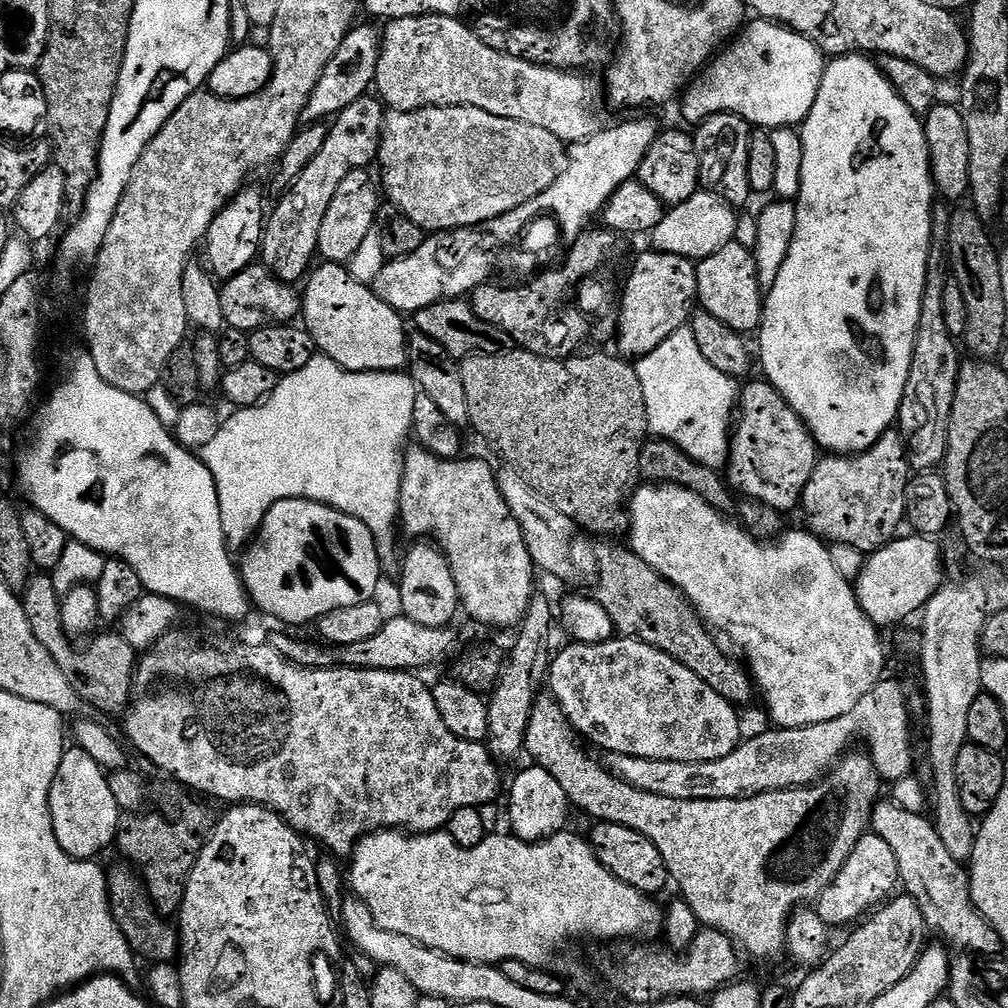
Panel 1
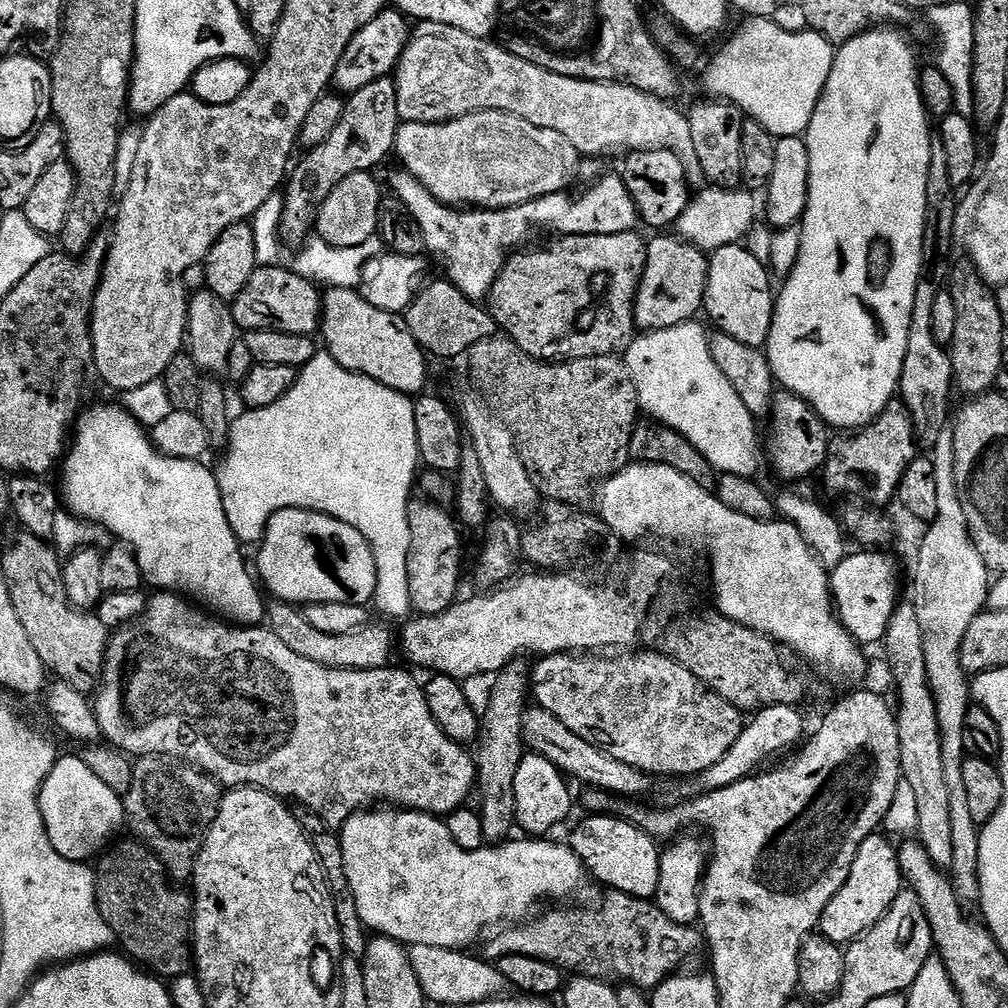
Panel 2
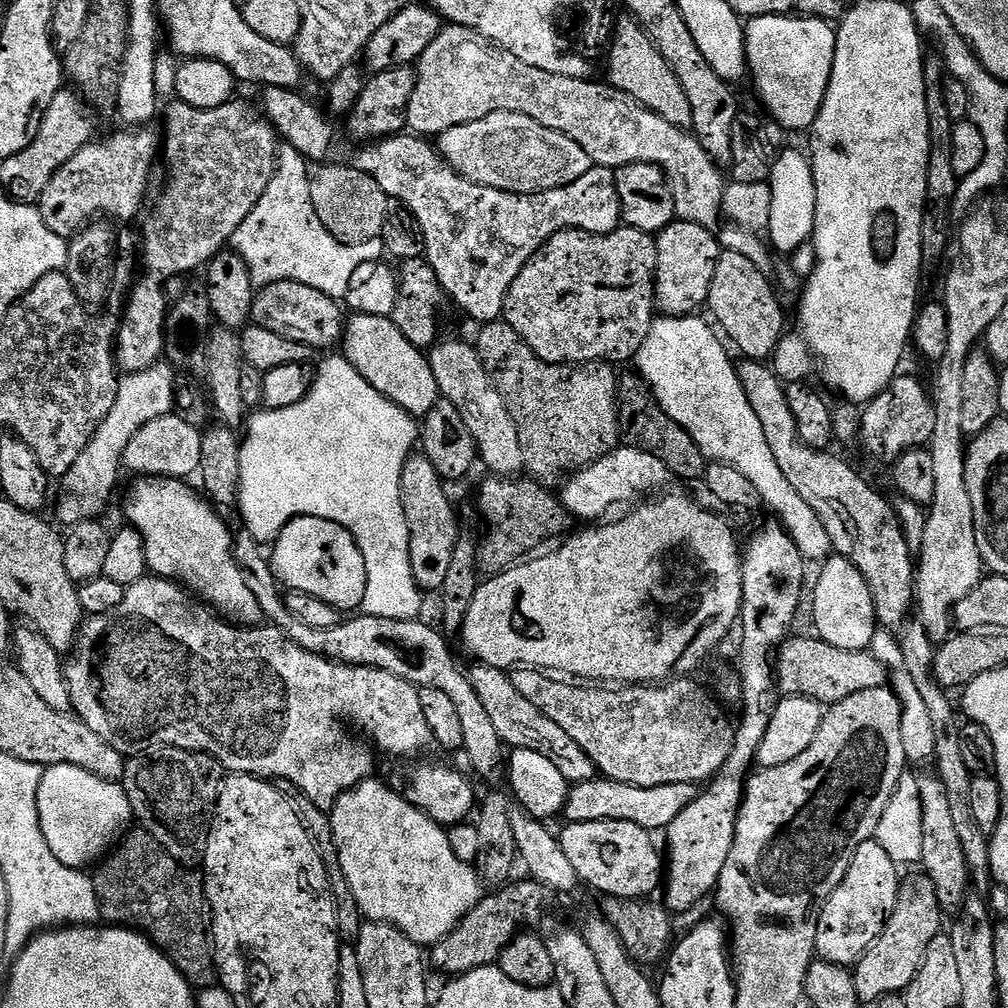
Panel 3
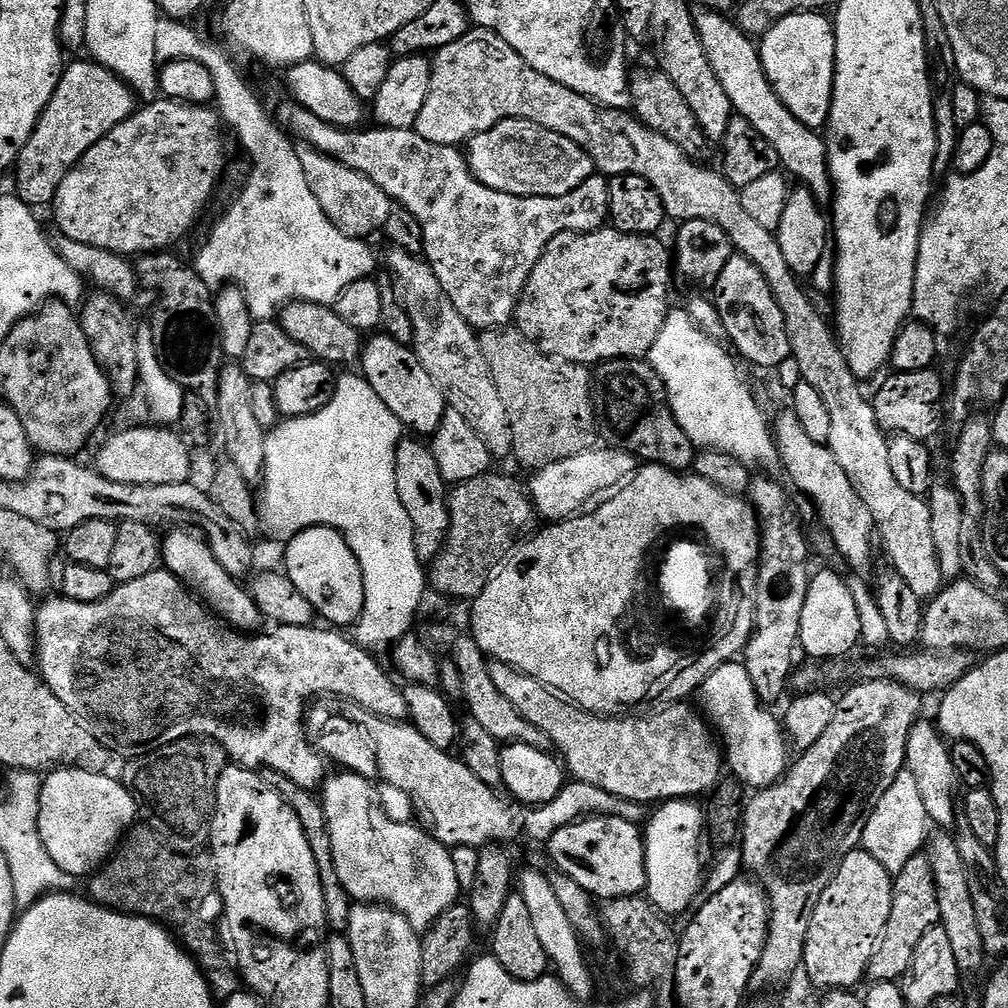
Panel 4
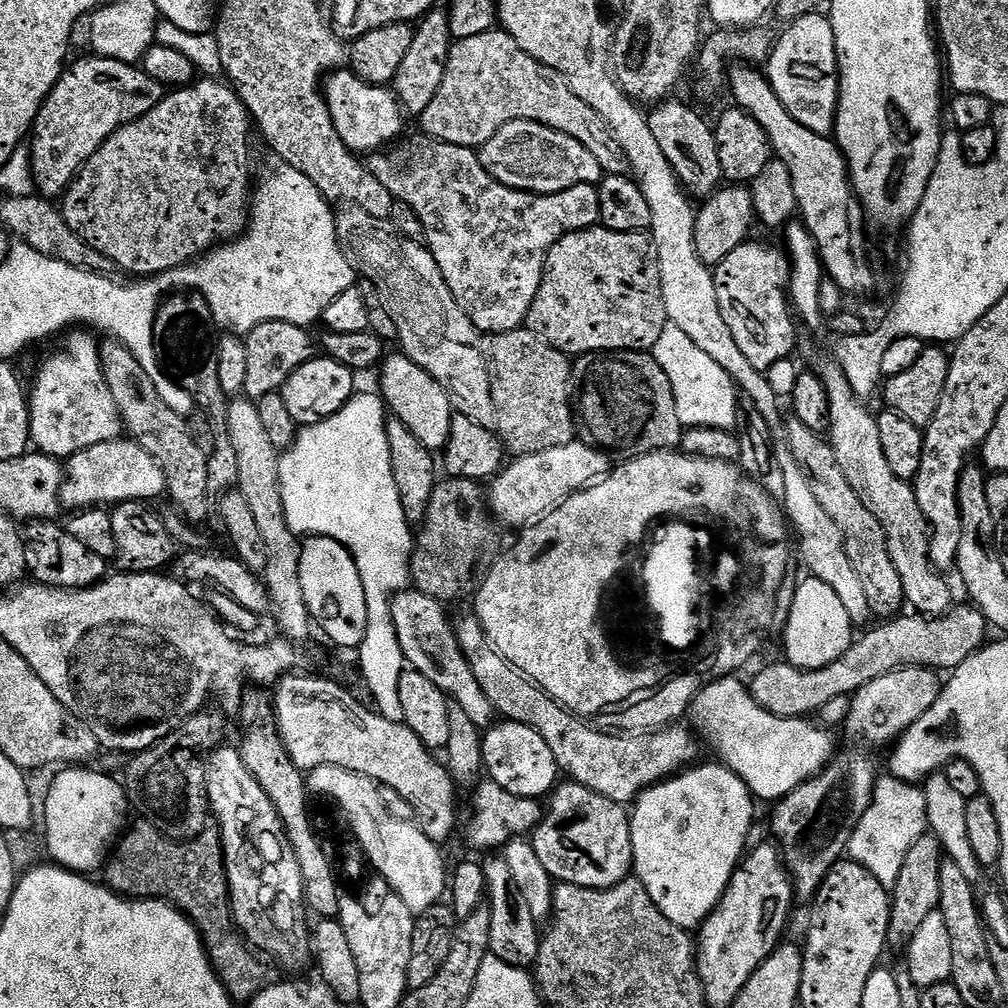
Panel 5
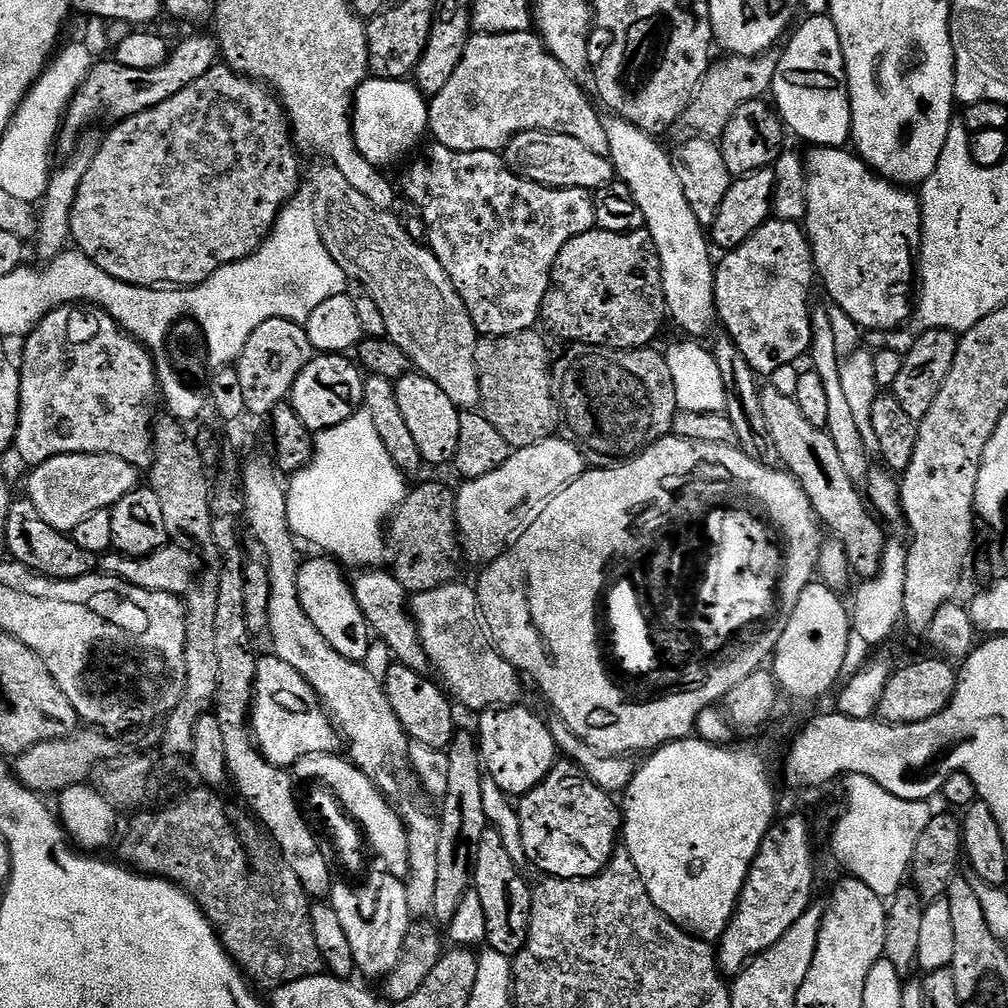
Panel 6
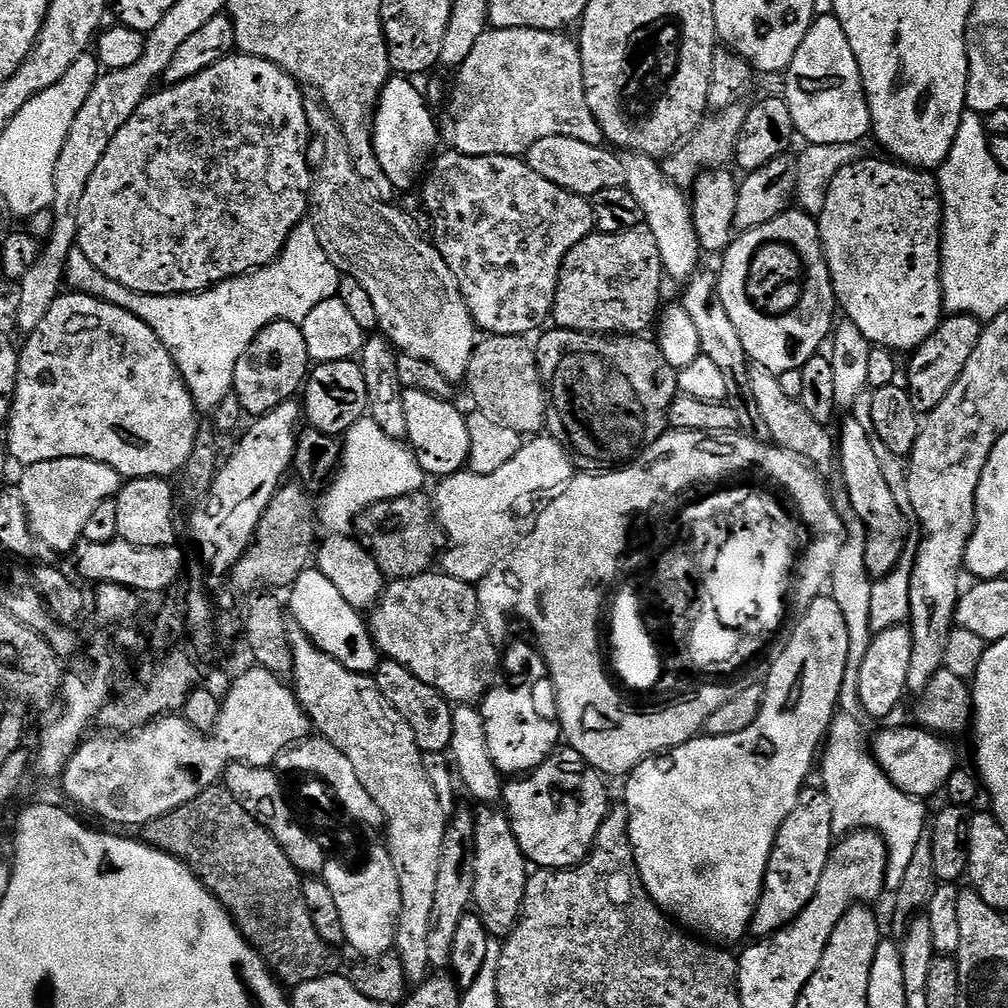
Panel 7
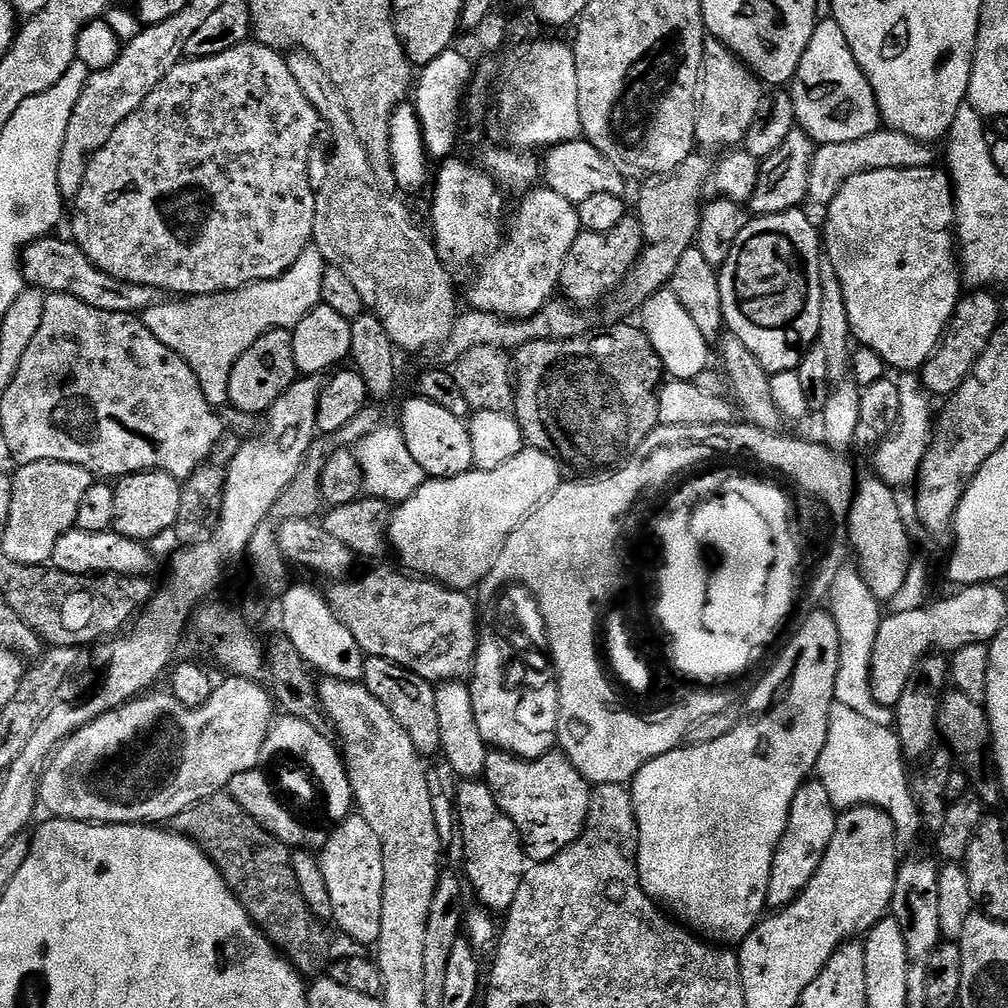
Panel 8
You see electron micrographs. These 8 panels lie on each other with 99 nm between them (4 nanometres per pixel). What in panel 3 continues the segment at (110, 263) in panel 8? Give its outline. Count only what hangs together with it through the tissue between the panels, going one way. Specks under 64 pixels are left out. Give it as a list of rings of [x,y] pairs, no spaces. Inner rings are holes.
[[[141,126],[135,130],[123,130],[116,132],[109,140],[87,144],[54,178],[50,178],[50,186],[40,195],[38,207],[42,214],[42,222],[54,230],[54,234],[71,238],[82,228],[89,224],[107,218],[109,221],[132,220],[136,215],[141,215],[140,207],[144,204],[144,195],[148,192],[148,179],[152,176],[152,167],[158,164],[158,136],[152,133],[153,129]]]

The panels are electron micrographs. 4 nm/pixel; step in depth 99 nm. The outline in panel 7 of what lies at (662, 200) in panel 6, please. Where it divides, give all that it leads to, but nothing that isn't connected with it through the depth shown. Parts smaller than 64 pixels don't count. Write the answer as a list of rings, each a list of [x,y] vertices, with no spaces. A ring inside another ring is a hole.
[[[628,154],[623,157],[623,162],[626,170],[626,186],[630,194],[634,194],[638,206],[642,206],[644,224],[658,242],[665,273],[680,280],[679,282],[687,281],[688,277],[697,271],[699,264],[696,263],[699,262],[700,256],[702,257],[689,199],[681,189],[668,181],[663,167],[653,157]]]

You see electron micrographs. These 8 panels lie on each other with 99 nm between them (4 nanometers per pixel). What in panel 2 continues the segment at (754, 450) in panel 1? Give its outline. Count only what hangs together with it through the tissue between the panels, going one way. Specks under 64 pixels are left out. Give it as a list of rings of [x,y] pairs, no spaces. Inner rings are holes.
[[[777,391],[772,397],[772,433],[766,436],[766,456],[772,459],[772,468],[784,480],[804,480],[812,471],[823,469],[828,457],[828,445],[830,443],[830,429],[813,408],[802,398],[795,396],[793,392]]]

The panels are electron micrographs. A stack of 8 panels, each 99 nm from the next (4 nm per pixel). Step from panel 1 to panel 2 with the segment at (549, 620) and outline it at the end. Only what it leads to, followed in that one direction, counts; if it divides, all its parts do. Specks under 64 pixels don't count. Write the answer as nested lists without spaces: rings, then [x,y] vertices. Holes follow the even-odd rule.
[[[524,658],[511,660],[501,672],[495,673],[491,681],[492,693],[488,696],[488,705],[484,712],[482,708],[478,737],[480,756],[478,752],[475,757],[476,788],[478,796],[480,792],[478,811],[482,818],[482,834],[485,841],[492,846],[505,843],[517,827],[514,777],[518,775],[518,766],[526,755],[524,713],[530,707],[530,664],[526,661]]]

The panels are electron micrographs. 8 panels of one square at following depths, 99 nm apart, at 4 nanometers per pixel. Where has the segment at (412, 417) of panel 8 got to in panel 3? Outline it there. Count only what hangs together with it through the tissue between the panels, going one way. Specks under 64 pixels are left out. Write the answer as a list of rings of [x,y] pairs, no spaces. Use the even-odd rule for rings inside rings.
[[[349,315],[344,325],[342,354],[350,362],[350,366],[354,366],[354,370],[358,370],[358,374],[362,374],[362,378],[366,378],[366,382],[370,382],[374,390],[378,390],[378,394],[390,398],[390,402],[394,402],[414,418],[422,418],[430,414],[430,410],[434,410],[436,401],[441,399],[440,387],[434,378],[434,370],[430,366],[427,355],[410,342],[406,342],[402,330],[398,330],[398,326],[389,317]]]

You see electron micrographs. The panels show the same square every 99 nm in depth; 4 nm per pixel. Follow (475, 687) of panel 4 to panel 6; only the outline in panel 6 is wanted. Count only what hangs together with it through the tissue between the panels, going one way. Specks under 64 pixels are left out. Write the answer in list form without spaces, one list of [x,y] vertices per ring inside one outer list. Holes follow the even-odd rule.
[[[364,570],[357,576],[360,577],[357,580],[353,579],[351,581],[352,593],[362,610],[362,614],[366,618],[369,629],[387,646],[389,652],[392,653],[399,663],[410,666],[416,672],[427,673],[430,668],[428,655],[424,652],[424,647],[420,641],[420,631],[416,628],[416,622],[410,615],[409,593],[405,592],[404,588],[392,576],[391,571],[388,570]]]

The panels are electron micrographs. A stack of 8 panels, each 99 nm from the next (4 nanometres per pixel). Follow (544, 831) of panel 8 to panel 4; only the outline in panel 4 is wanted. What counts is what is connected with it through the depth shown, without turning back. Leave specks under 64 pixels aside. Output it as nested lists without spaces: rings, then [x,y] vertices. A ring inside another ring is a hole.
[[[589,816],[587,820],[576,820],[568,826],[562,826],[558,834],[548,839],[546,851],[552,855],[552,860],[556,863],[555,871],[559,875],[574,878],[574,882],[578,882],[578,886],[582,886],[582,890],[586,890],[597,901],[640,896],[647,889],[644,833],[639,824],[631,824],[613,816]]]

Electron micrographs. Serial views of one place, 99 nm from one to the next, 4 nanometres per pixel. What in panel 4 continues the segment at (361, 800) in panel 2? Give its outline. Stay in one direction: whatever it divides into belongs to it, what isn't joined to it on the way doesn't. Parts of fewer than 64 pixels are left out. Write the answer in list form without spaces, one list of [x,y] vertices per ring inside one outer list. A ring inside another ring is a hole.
[[[157,570],[146,574],[146,578],[134,578],[134,582],[115,585],[112,593],[98,602],[83,604],[73,600],[57,598],[42,603],[36,610],[36,659],[39,679],[45,686],[61,700],[67,708],[80,720],[88,725],[88,729],[98,738],[102,746],[108,748],[109,753],[120,756],[136,756],[143,758],[156,751],[161,744],[172,744],[175,740],[188,737],[212,740],[222,745],[226,750],[229,761],[233,765],[253,770],[267,770],[281,772],[290,782],[309,790],[316,790],[323,785],[326,779],[324,772],[325,757],[313,748],[308,740],[306,731],[306,709],[310,702],[323,696],[334,696],[346,700],[353,700],[358,706],[370,710],[387,720],[404,720],[408,714],[406,698],[401,685],[396,685],[390,677],[384,674],[383,668],[372,658],[373,653],[365,650],[356,643],[355,639],[344,637],[340,630],[329,630],[327,627],[317,626],[276,626],[263,634],[245,634],[225,626],[193,593],[189,592],[178,577],[167,570]]]

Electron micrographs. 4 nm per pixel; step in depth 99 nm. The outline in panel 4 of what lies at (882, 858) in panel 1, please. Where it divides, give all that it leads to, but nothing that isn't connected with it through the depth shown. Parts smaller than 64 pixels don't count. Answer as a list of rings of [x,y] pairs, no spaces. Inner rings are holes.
[[[863,847],[854,849],[850,854],[846,854],[846,859],[842,862],[842,866],[838,866],[838,874],[834,874],[834,878],[830,882],[830,886],[826,886],[826,890],[822,890],[822,898],[818,898],[818,906],[814,906],[814,918],[810,918],[810,930],[806,934],[806,946],[804,947],[804,963],[810,973],[811,981],[819,990],[852,990],[857,986],[856,983],[867,977],[868,967],[874,958],[877,948],[880,947],[880,939],[884,936],[886,926],[890,922],[890,910],[892,909],[892,882],[893,873],[886,870],[886,866],[882,866],[882,862],[878,862],[878,858],[874,858],[874,854],[865,852]]]

